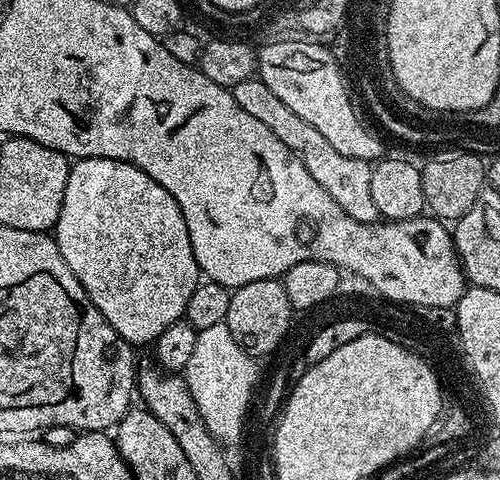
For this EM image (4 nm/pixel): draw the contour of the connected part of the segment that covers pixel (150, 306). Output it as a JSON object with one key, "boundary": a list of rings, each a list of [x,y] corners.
{"boundary":[[[91,156],[85,160],[76,160],[74,166],[69,167],[68,178],[66,194],[62,198],[62,210],[58,214],[58,222],[54,229],[54,239],[58,250],[62,254],[62,258],[66,258],[66,266],[70,266],[70,270],[74,270],[74,278],[78,278],[78,282],[82,282],[90,302],[94,302],[94,306],[98,306],[102,318],[106,318],[106,322],[110,322],[110,326],[114,326],[118,335],[133,346],[148,343],[151,345],[160,339],[160,335],[166,329],[184,320],[186,302],[190,302],[190,294],[194,294],[197,284],[202,280],[200,267],[194,258],[194,246],[190,246],[190,230],[186,230],[186,218],[182,214],[182,210],[178,210],[178,202],[174,202],[174,198],[170,198],[170,194],[166,190],[162,190],[162,186],[158,182],[154,182],[154,178],[150,178],[150,174],[146,174],[133,164]]]}

